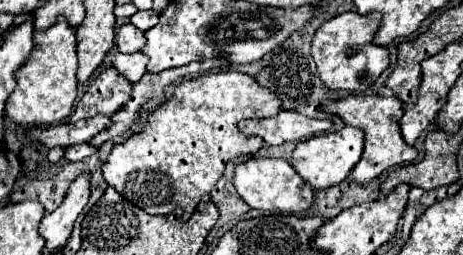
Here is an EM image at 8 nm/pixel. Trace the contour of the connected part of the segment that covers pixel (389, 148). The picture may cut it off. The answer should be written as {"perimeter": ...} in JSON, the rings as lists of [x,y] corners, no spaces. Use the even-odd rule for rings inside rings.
{"perimeter":[[[347,96],[341,100],[329,102],[324,111],[339,116],[345,124],[355,126],[365,132],[365,154],[361,156],[359,164],[353,168],[353,180],[359,184],[367,184],[373,178],[377,178],[383,170],[397,166],[397,164],[409,164],[417,158],[417,150],[409,150],[409,154],[401,154],[401,148],[407,146],[401,132],[399,132],[399,120],[403,116],[403,102],[397,96]]]}

